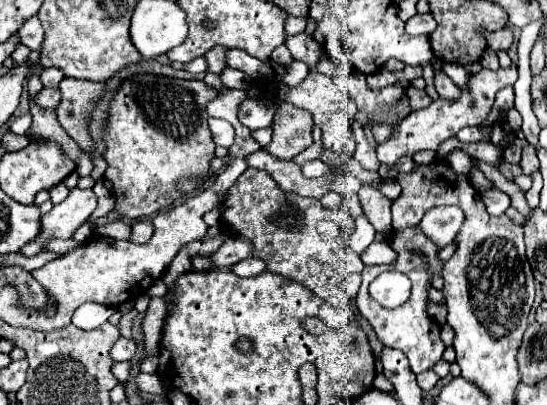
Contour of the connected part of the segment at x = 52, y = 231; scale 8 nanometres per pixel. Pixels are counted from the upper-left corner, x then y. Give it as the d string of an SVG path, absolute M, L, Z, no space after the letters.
M70 190L64 202L56 204L48 214L40 216L40 234L32 242L24 244L20 248L20 254L30 258L46 252L46 242L50 238L72 238L80 224L88 220L90 214L96 210L96 204L98 200L94 190Z

